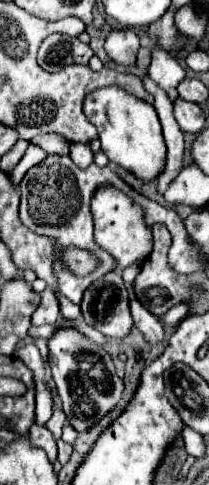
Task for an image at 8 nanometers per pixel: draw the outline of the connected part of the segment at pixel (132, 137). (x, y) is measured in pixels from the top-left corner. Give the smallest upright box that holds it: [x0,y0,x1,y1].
[84,85,166,183]

